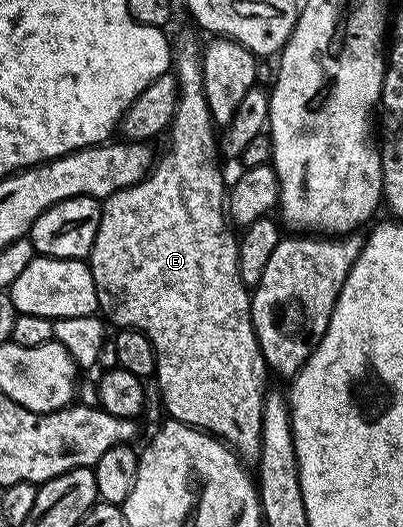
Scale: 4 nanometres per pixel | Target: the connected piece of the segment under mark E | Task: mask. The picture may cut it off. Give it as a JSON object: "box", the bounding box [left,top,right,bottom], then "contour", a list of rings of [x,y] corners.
{"box":[87,37,267,463],"contour":[[[185,37],[181,46],[175,49],[175,76],[179,86],[177,94],[177,110],[173,116],[173,123],[167,130],[169,146],[165,154],[156,158],[155,164],[145,178],[131,187],[123,187],[123,191],[115,191],[110,197],[104,198],[99,219],[99,231],[95,235],[95,243],[91,247],[87,264],[91,275],[95,279],[95,291],[97,292],[97,307],[103,314],[104,320],[110,326],[123,329],[138,329],[155,347],[157,356],[157,381],[156,392],[159,394],[164,412],[174,421],[182,421],[185,425],[192,425],[194,429],[200,429],[225,442],[242,462],[255,463],[261,454],[261,432],[263,431],[263,403],[267,386],[267,366],[261,348],[255,335],[253,326],[253,302],[251,289],[243,283],[239,275],[239,255],[237,254],[238,234],[231,224],[231,218],[227,212],[227,177],[221,174],[217,166],[219,162],[219,137],[215,132],[213,117],[207,107],[207,95],[203,91],[203,67],[201,66],[202,42],[197,42],[193,37]]]}

